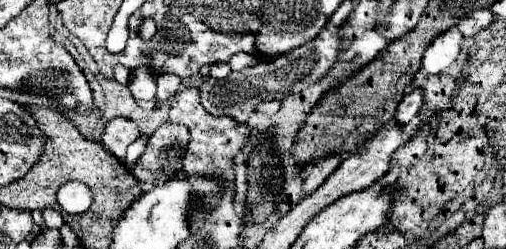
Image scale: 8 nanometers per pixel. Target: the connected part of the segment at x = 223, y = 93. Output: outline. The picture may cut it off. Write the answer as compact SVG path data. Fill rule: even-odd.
M325 27L319 37L315 37L313 41L297 47L295 51L289 51L281 57L277 57L275 61L271 61L269 65L255 65L255 67L247 67L243 71L237 73L229 73L225 79L213 79L207 77L201 85L199 85L199 93L201 93L201 105L213 113L215 117L221 115L229 115L233 117L237 123L245 123L247 117L255 111L255 105L259 101L269 101L269 99L279 99L283 101L285 97L289 97L291 93L299 93L305 87L309 87L311 83L319 81L337 61L337 53L339 53L339 29L335 27ZM229 101L243 101L243 107L229 107L225 103Z

